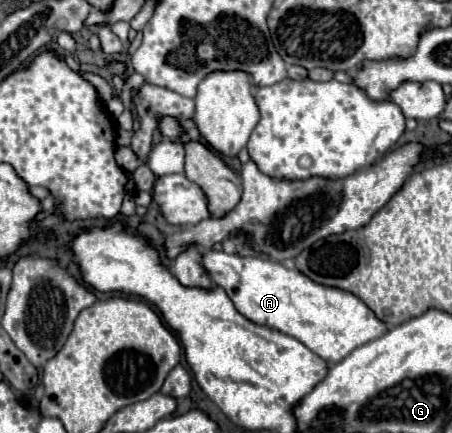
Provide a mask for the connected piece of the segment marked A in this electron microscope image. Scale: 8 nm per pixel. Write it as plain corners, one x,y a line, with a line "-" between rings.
207,250
201,256
201,264
211,280
227,292
243,316
297,338
323,360
339,362
355,348
387,332
387,326
377,320
357,296
315,284
299,270
287,270
281,262
261,260
257,256
225,254
223,250

